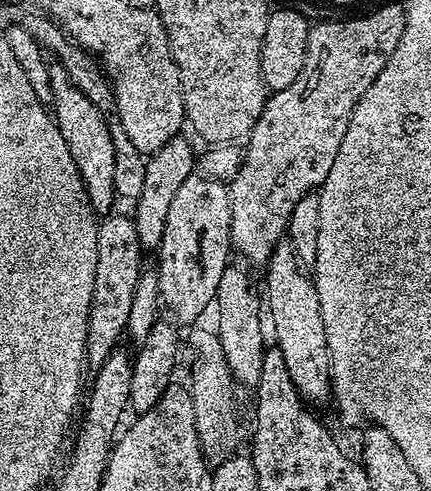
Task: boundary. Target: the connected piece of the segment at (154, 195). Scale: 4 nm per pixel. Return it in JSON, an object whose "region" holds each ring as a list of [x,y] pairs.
{"region":[[[171,136],[163,148],[148,155],[145,175],[141,178],[141,191],[137,194],[137,207],[131,210],[131,217],[138,233],[142,251],[153,252],[163,240],[163,228],[167,228],[167,212],[171,208],[171,199],[183,180],[195,173],[195,150],[187,139],[182,136]]]}

